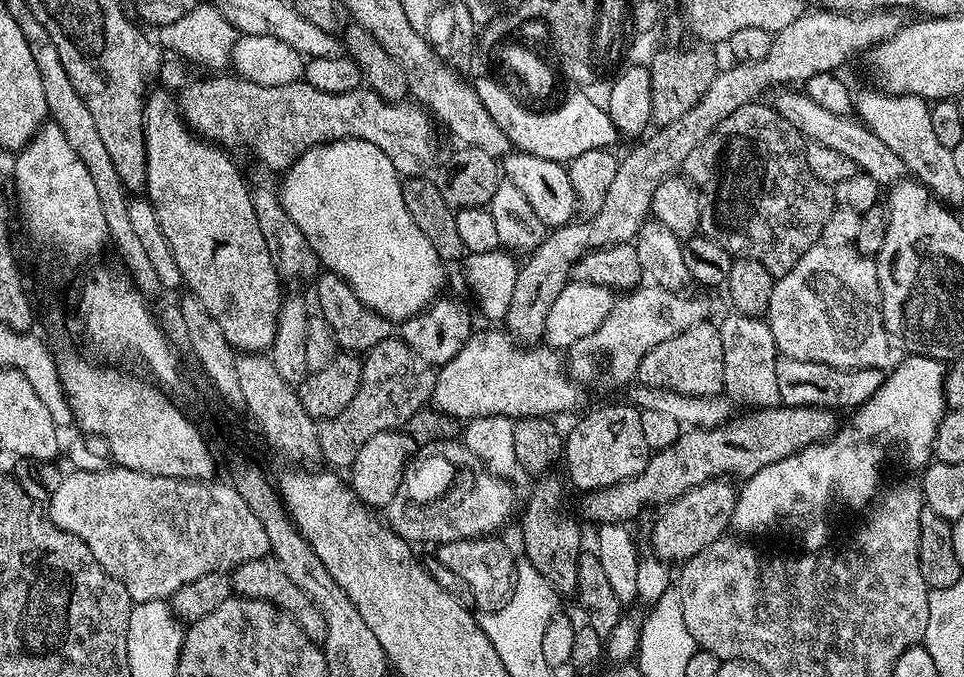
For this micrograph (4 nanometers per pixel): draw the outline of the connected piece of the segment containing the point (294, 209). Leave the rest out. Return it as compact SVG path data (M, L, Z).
M336 140L333 144L319 144L318 147L303 152L286 169L282 179L278 184L280 201L286 214L290 214L290 218L294 218L294 226L298 226L298 230L302 230L306 242L314 250L316 257L320 259L321 265L327 271L341 276L352 287L354 294L358 294L358 298L363 304L370 306L370 310L382 314L387 320L397 322L409 320L411 316L417 316L422 309L428 307L433 300L441 295L440 287L444 284L445 261L440 259L438 250L432 249L430 241L424 237L422 230L418 230L414 218L410 218L410 210L406 210L406 202L402 202L402 177L394 170L390 158L386 158L386 154L382 154L382 150L370 146L370 142L365 140Z

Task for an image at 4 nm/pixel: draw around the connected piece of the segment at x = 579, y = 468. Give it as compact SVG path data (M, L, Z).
M631 402L604 404L588 412L569 432L564 441L563 467L568 467L566 480L580 494L597 492L638 475L648 464L650 450L642 434L641 409Z

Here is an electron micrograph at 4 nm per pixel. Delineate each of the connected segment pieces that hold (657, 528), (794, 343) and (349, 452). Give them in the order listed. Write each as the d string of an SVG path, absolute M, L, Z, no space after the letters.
M727 479L711 480L702 486L694 486L676 500L669 500L659 509L660 517L652 528L654 556L672 566L679 566L685 560L694 558L698 550L706 550L710 542L721 539L729 531L738 488Z
M821 242L806 250L796 265L773 283L766 319L774 334L777 353L795 360L818 362L831 368L873 368L887 374L897 368L906 355L905 349L886 330L880 313L876 261L871 256L863 256L851 244Z
M395 338L378 342L362 356L362 382L358 382L358 394L342 414L319 421L318 446L323 463L336 470L351 469L358 450L379 432L403 429L418 409L431 401L436 385L437 369L427 364L406 342Z

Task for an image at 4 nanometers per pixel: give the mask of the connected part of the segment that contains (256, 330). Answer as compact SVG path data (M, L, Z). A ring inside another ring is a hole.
M168 92L147 93L144 101L144 146L146 148L146 198L154 206L154 214L158 214L158 226L162 226L162 234L166 234L166 242L170 242L170 250L174 254L174 259L178 261L178 270L180 271L181 281L188 284L187 291L210 310L210 318L222 326L222 334L226 334L226 342L230 342L232 347L240 352L262 352L267 353L274 342L274 334L278 326L278 314L282 303L280 296L280 287L282 281L280 275L276 272L274 262L270 258L270 250L266 250L266 238L262 238L262 230L258 226L258 214L254 214L254 202L250 191L250 184L244 181L242 173L236 169L236 164L231 160L229 153L225 149L209 142L201 140L180 116L180 110L177 101Z

